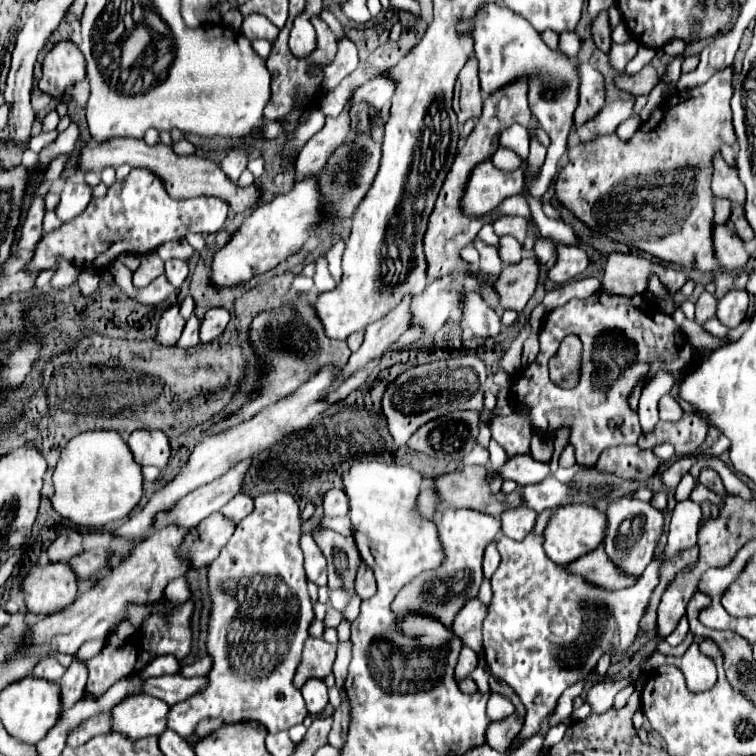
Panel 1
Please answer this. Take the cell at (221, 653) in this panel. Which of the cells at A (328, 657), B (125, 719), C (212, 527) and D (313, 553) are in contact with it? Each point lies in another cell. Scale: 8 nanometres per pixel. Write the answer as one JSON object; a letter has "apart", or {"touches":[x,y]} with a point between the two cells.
{"A":{"touches":[298,665]},"B":{"touches":[167,716]},"C":{"touches":[224,545]},"D":{"touches":[303,557]}}

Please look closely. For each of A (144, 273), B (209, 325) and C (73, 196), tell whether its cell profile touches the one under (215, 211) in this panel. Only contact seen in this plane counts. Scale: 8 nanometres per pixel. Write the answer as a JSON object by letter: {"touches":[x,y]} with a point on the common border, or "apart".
{"A":{"touches":[149,252]},"B":"apart","C":{"touches":[81,212]}}

